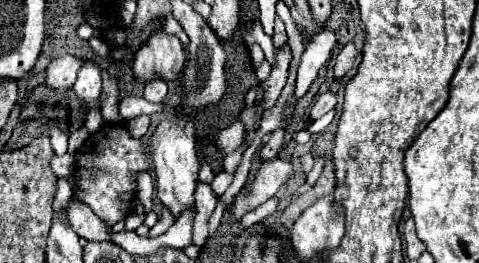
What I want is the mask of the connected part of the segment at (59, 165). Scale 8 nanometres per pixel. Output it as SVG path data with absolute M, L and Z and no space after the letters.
M63 154L63 156L53 156L51 158L51 170L57 178L69 178L75 170L73 164L73 156L71 154Z

